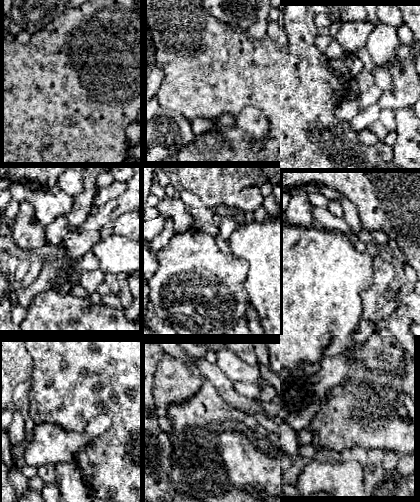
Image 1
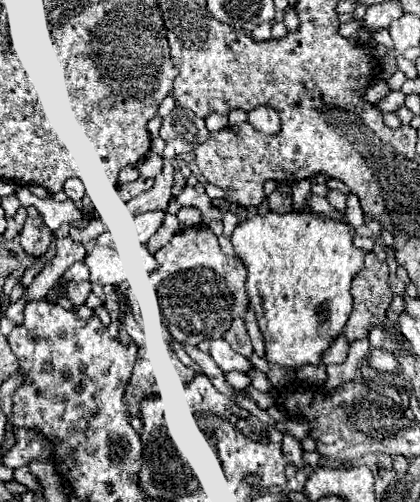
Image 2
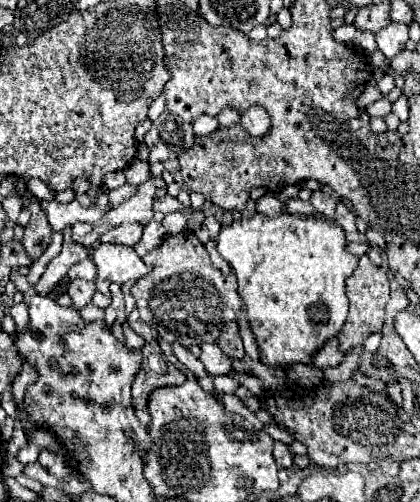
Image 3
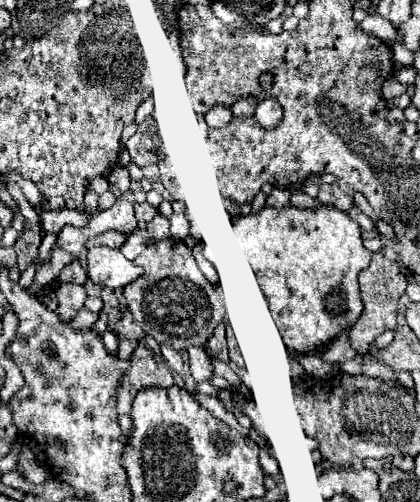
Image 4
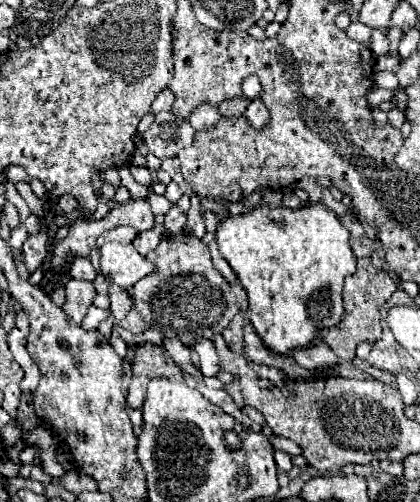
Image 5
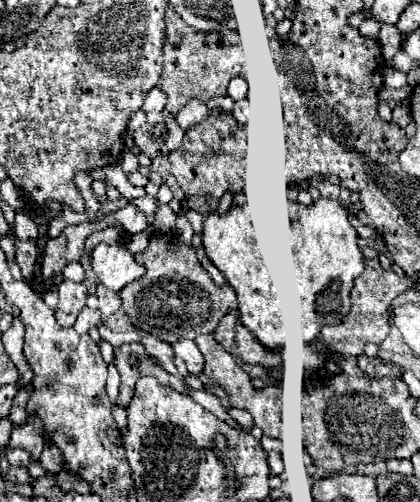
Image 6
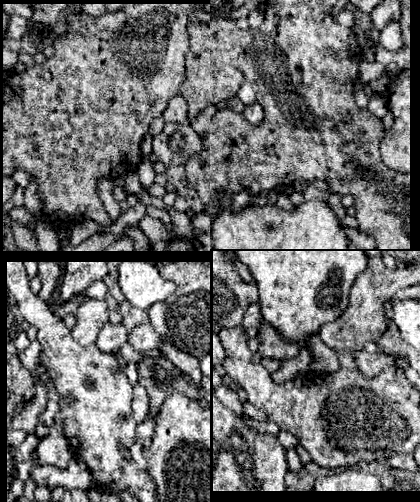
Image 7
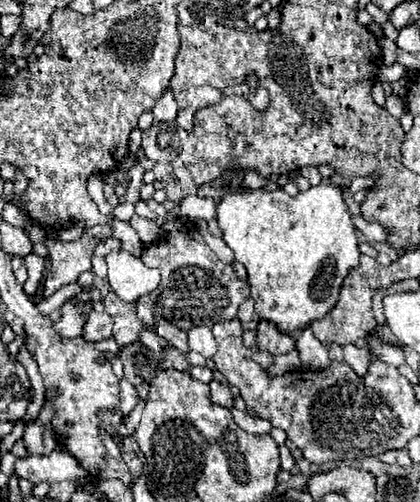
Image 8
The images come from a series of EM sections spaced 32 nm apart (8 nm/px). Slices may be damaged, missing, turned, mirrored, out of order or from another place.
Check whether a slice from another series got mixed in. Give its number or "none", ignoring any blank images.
none

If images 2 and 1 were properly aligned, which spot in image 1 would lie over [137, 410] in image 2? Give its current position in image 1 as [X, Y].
[161, 411]

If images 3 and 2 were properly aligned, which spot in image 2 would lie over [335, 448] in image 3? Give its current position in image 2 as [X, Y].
[344, 444]

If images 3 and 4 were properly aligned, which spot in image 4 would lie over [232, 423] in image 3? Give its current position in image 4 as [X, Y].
[218, 428]

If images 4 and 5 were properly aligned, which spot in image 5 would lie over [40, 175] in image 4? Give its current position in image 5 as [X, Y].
[47, 172]

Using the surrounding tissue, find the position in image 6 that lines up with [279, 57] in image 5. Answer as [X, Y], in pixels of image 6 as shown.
[290, 56]

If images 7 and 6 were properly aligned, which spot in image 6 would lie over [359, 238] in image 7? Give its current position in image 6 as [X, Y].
[369, 232]

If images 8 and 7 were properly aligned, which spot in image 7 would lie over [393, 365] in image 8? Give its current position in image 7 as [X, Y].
[400, 369]

